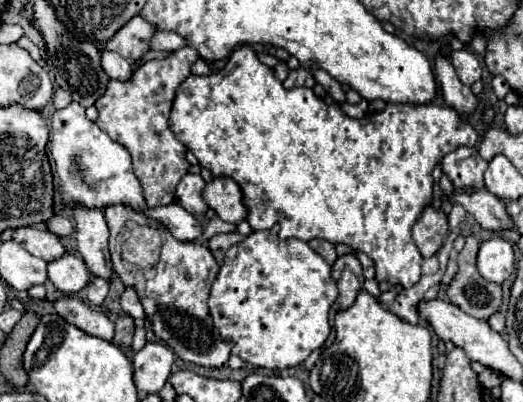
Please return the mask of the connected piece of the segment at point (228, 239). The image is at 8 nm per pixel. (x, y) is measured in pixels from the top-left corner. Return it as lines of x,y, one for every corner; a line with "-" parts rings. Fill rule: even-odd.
231,232
231,234
217,234
217,236
213,236
213,238
207,242
207,246
209,246
209,250
213,252
215,260
221,264
221,262
223,262
225,252
227,252
233,244
239,244
241,240
243,240
243,236
241,236
239,232

